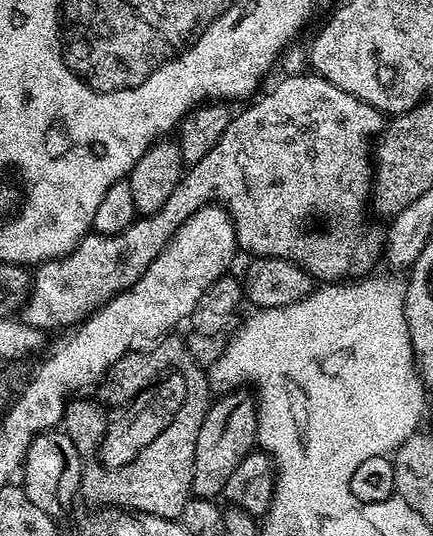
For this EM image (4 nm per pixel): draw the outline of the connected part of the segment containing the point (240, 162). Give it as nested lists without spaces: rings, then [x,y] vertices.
[[[302,71],[282,76],[282,78],[282,81],[266,97],[258,96],[256,100],[249,103],[254,103],[254,105],[246,104],[244,106],[246,109],[238,117],[236,114],[230,120],[227,131],[223,131],[219,143],[215,143],[215,147],[211,147],[211,151],[207,151],[207,155],[203,155],[203,159],[199,159],[199,163],[188,166],[184,170],[181,182],[177,184],[175,191],[171,191],[171,199],[167,199],[167,203],[163,203],[163,207],[158,213],[138,216],[133,224],[127,226],[119,235],[100,237],[97,233],[90,231],[66,257],[57,257],[54,261],[42,261],[40,265],[36,266],[35,272],[32,274],[33,290],[29,292],[29,299],[25,302],[23,310],[25,324],[46,331],[61,329],[64,325],[69,325],[68,327],[80,325],[89,314],[96,313],[102,305],[122,293],[124,289],[130,289],[147,271],[147,267],[151,267],[151,263],[155,263],[155,259],[165,250],[169,240],[179,231],[179,227],[183,227],[183,223],[187,223],[187,219],[191,219],[191,215],[195,215],[195,211],[199,211],[204,205],[219,205],[229,213],[229,218],[237,229],[238,246],[244,252],[246,249],[247,252],[253,253],[249,255],[254,258],[281,257],[284,261],[294,261],[299,268],[305,269],[311,277],[321,283],[341,283],[346,279],[361,279],[372,274],[376,270],[373,268],[376,267],[377,260],[380,262],[383,257],[383,233],[382,230],[380,233],[379,230],[372,229],[365,222],[365,209],[367,213],[371,205],[371,194],[375,184],[375,138],[385,128],[386,118],[380,109],[371,107],[371,103],[363,103],[363,99],[343,91],[343,87],[335,87],[335,83],[322,77]]]

